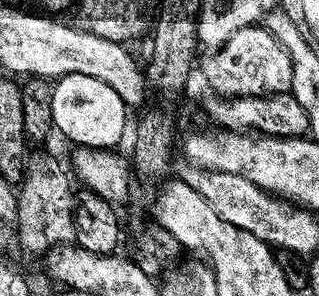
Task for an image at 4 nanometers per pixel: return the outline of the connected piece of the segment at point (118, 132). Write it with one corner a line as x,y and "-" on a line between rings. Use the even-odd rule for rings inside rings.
82,73
63,75
55,80
52,88
52,125
72,143
80,143
84,149
112,149
124,135
126,108
122,97
98,81
98,77
86,77

